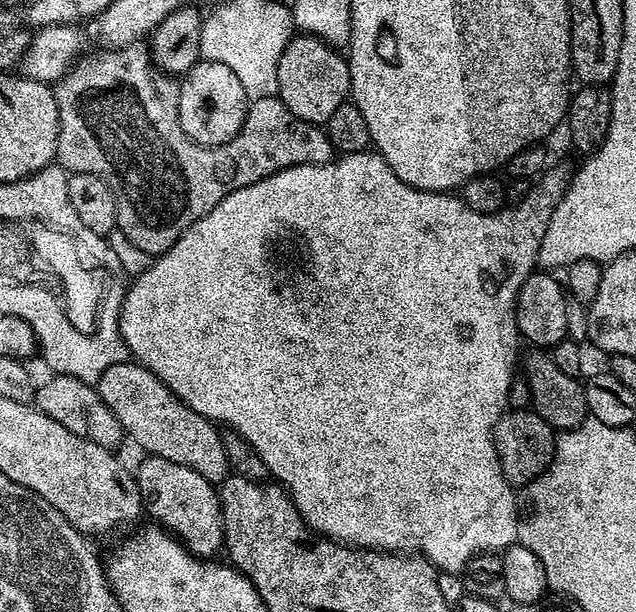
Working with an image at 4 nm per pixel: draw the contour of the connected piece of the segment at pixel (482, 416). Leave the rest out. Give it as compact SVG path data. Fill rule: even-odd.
M376 150L347 152L330 160L328 164L304 164L303 166L291 166L287 170L279 170L275 174L271 174L259 182L251 182L251 186L243 186L232 192L227 198L223 198L223 202L219 202L219 206L215 206L215 210L211 210L203 218L195 221L166 252L162 252L160 256L156 257L145 272L132 277L121 303L121 337L129 347L130 357L134 361L140 361L144 368L155 373L187 407L195 410L195 414L205 416L218 425L225 423L226 429L237 432L248 438L253 445L256 445L259 458L265 460L265 464L272 472L272 479L289 493L290 498L296 503L299 514L322 538L328 537L328 539L335 540L339 544L352 544L352 547L355 548L371 548L379 552L408 550L410 553L424 556L434 568L440 569L442 572L460 573L462 569L468 569L469 563L476 556L480 556L482 552L500 554L506 548L510 548L512 544L518 543L515 533L515 516L513 520L513 492L515 492L515 488L514 485L505 483L505 475L497 462L497 447L493 441L491 429L497 425L498 415L506 411L507 390L515 378L516 372L513 371L516 368L518 371L519 368L518 360L516 362L513 359L513 347L516 346L517 340L519 341L518 333L515 331L515 301L525 279L532 276L538 267L537 255L539 254L539 246L543 246L543 234L547 234L551 214L555 214L555 206L559 206L565 189L569 186L569 181L570 177L567 172L565 176L563 169L556 168L556 166L550 167L530 187L529 192L521 201L510 203L495 213L477 213L465 204L460 195L448 192L428 192L427 190L419 190L415 186L407 186L407 182L403 182L397 177L395 170L391 170L391 166L387 166L387 162L381 153ZM259 228L265 229L266 232L265 240L261 240L257 244L257 264L255 266L251 256L252 240ZM282 238L295 238L299 242L299 252L295 262L284 267L281 267L281 263L273 258L274 247ZM269 288L293 288L293 296L285 296L285 336L277 336L277 344L269 344L269 322L261 326L259 320L253 320L253 312L245 312L251 304L258 306L255 303L255 298L269 300Z

